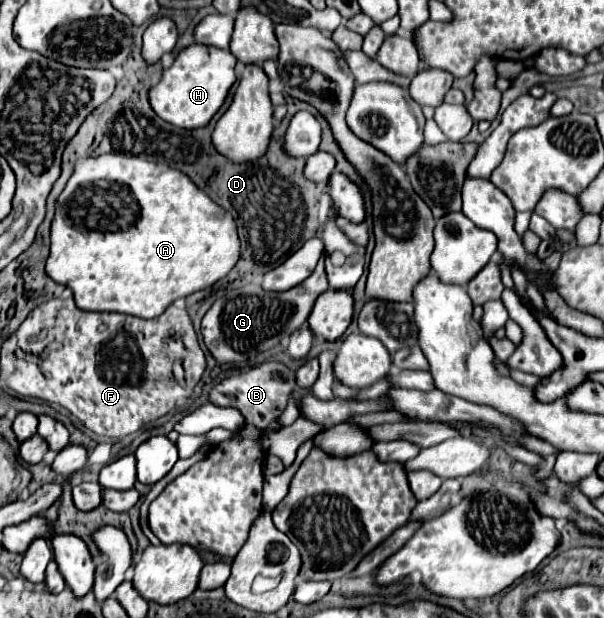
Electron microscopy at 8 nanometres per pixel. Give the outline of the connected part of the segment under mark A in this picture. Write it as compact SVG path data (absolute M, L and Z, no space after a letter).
M110 153L94 159L82 159L74 167L72 177L68 179L64 191L60 193L56 201L56 215L52 221L52 231L50 231L50 255L46 261L46 273L56 281L74 291L76 305L84 311L116 311L116 313L126 313L126 315L136 315L142 319L156 319L160 317L168 305L172 305L178 297L188 297L190 293L202 291L216 281L224 279L240 259L240 239L238 239L238 227L236 227L236 217L232 217L224 207L214 203L204 191L200 191L188 175L184 175L178 169L172 169L162 163L148 161L146 157L138 157L128 153Z

